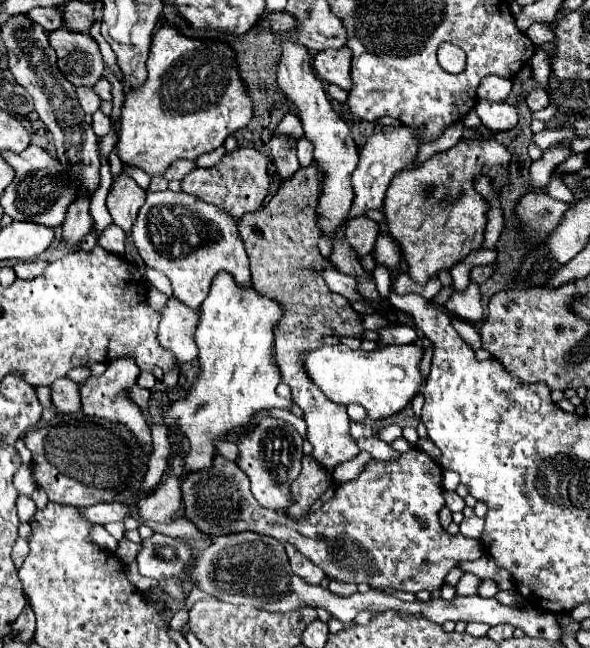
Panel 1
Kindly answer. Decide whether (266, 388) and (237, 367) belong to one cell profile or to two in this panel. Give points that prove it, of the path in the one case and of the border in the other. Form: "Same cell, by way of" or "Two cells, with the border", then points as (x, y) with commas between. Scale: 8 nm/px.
Same cell, by way of (245, 389)

